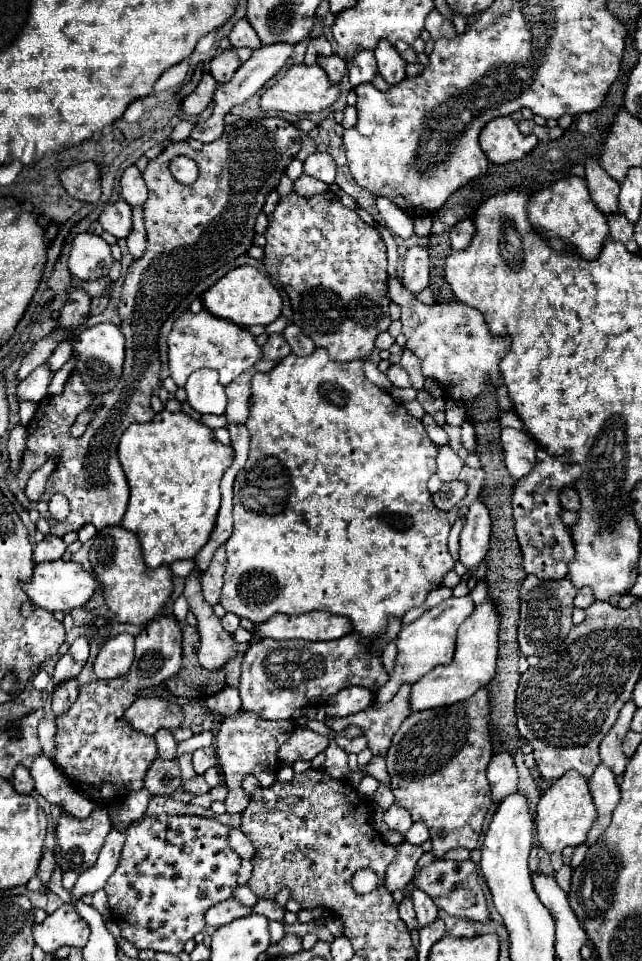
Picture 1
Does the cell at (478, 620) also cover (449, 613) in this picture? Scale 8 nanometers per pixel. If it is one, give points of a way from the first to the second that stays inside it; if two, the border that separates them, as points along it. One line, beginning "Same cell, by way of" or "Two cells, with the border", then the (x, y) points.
Two cells, with the border (414, 685), (419, 679), (428, 675), (435, 667), (449, 665), (449, 663), (453, 662), (459, 627), (473, 613), (475, 605)

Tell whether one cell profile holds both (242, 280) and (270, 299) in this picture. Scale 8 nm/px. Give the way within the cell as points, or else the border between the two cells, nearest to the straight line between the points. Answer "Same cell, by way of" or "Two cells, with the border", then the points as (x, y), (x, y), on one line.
Same cell, by way of (254, 296)

